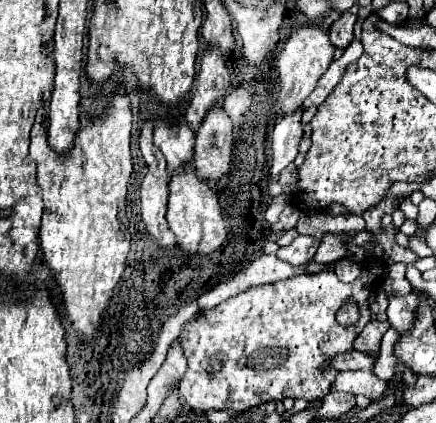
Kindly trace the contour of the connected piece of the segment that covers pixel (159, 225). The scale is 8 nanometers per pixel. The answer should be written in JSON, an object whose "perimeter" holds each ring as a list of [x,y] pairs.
{"perimeter":[[[146,121],[140,133],[140,153],[146,159],[148,173],[142,181],[140,189],[140,207],[142,207],[142,221],[146,223],[146,231],[154,237],[160,249],[170,249],[176,245],[174,235],[166,223],[166,203],[168,203],[168,173],[166,173],[166,159],[162,151],[152,143],[152,129],[154,123]]]}

